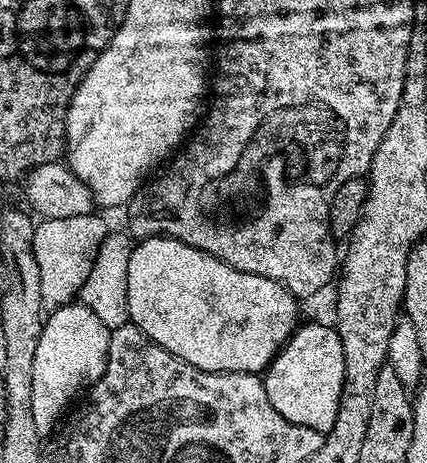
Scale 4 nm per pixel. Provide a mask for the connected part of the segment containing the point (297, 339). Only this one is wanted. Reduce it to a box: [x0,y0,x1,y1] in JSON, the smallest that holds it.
[264,321,344,435]

